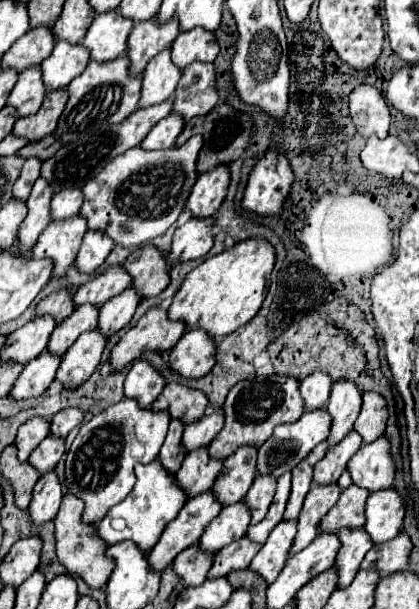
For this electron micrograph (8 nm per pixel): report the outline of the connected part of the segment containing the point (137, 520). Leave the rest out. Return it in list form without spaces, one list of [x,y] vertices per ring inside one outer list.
[[[160,458],[152,460],[150,464],[136,464],[134,472],[136,472],[136,484],[132,492],[120,504],[108,510],[108,514],[98,524],[98,534],[104,538],[108,546],[118,544],[120,540],[134,540],[136,544],[140,544],[140,548],[150,550],[158,542],[166,524],[174,520],[174,516],[182,510],[188,496],[176,484],[174,474],[164,472]]]

